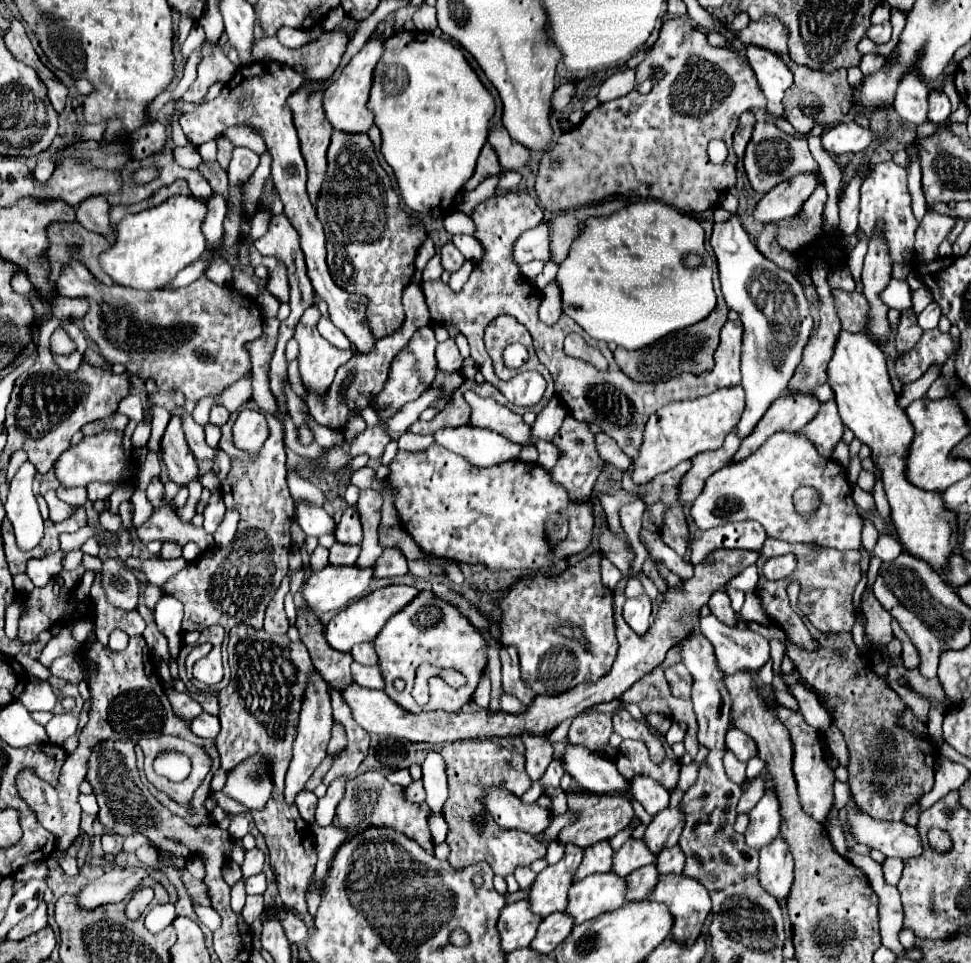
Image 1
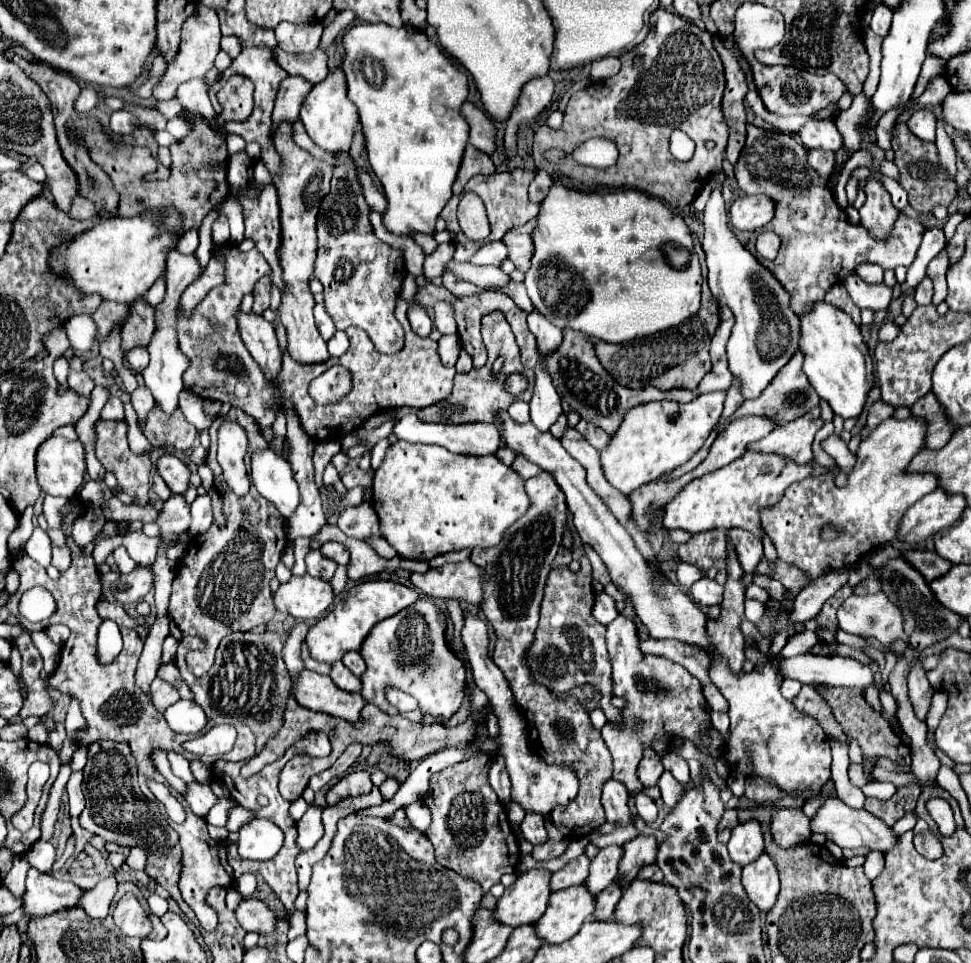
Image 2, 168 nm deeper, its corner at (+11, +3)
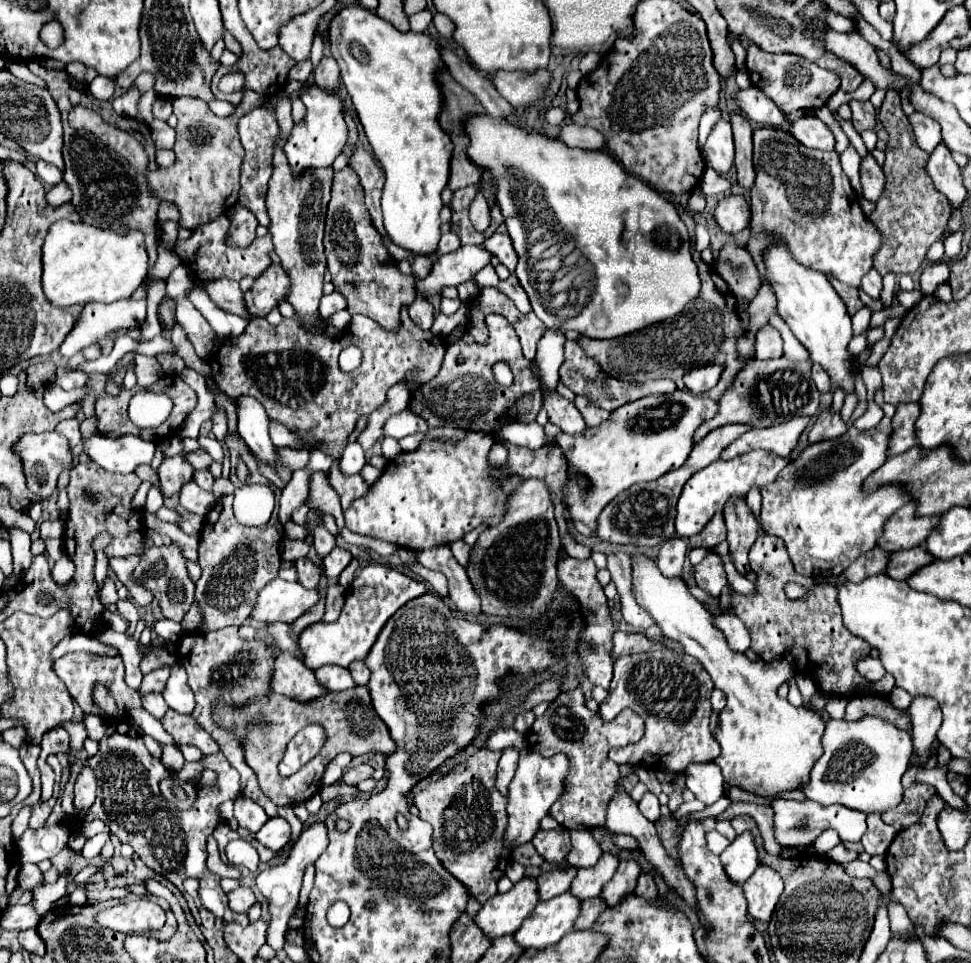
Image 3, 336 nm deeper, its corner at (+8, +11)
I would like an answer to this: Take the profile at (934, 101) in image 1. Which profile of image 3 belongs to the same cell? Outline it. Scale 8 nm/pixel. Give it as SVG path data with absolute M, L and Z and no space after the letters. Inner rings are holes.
M914 112L910 116L910 124L914 128L914 134L916 134L916 142L922 150L926 152L932 152L938 142L942 140L942 134L940 134L940 126L936 120L928 118L926 114L920 114L920 112Z

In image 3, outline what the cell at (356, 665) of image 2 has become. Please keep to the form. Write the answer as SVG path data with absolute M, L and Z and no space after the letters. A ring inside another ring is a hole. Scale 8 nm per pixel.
M352 662L352 666L348 670L350 670L356 684L368 684L370 670L368 670L368 666L364 662Z

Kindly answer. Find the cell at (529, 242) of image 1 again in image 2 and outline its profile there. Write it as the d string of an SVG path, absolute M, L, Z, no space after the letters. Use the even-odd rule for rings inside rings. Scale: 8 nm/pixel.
M487 242L483 244L471 258L471 264L475 266L499 266L507 258L505 244L499 242Z

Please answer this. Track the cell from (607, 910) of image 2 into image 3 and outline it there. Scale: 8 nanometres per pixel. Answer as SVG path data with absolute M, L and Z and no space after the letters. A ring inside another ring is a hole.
M588 898L582 902L582 912L580 912L580 918L576 920L574 928L576 930L586 930L586 928L592 928L592 924L596 922L596 918L606 910L604 906L604 900L602 898Z

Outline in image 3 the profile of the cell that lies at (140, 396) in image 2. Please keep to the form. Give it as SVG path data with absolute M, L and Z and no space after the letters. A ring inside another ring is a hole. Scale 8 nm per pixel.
M136 354L134 362L136 362L136 380L140 388L150 388L160 380L160 376L164 376L158 360L152 356Z

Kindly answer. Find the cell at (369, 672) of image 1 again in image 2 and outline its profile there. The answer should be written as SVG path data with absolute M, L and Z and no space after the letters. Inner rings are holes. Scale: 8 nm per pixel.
M335 662L331 666L329 678L335 682L337 688L341 688L345 692L359 692L361 690L361 680L357 676L353 676L353 672L343 666L343 662Z

